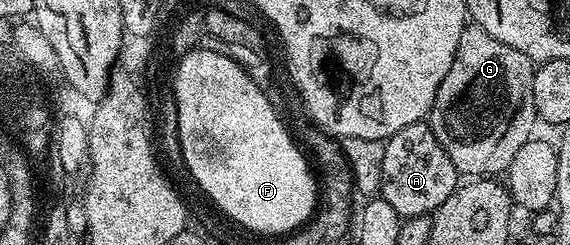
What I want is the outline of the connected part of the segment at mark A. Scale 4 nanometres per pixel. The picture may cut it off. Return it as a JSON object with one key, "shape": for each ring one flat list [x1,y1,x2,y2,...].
{"shape":[[423,121,413,123,404,129,400,129,396,134,391,135,385,140,386,148,384,149,384,177,382,178,381,198,396,209,396,213,403,217,411,215,430,215,437,211,444,201,454,192,455,187,460,183,460,172,452,165,448,153,440,145,436,133,431,129,429,122]]}

